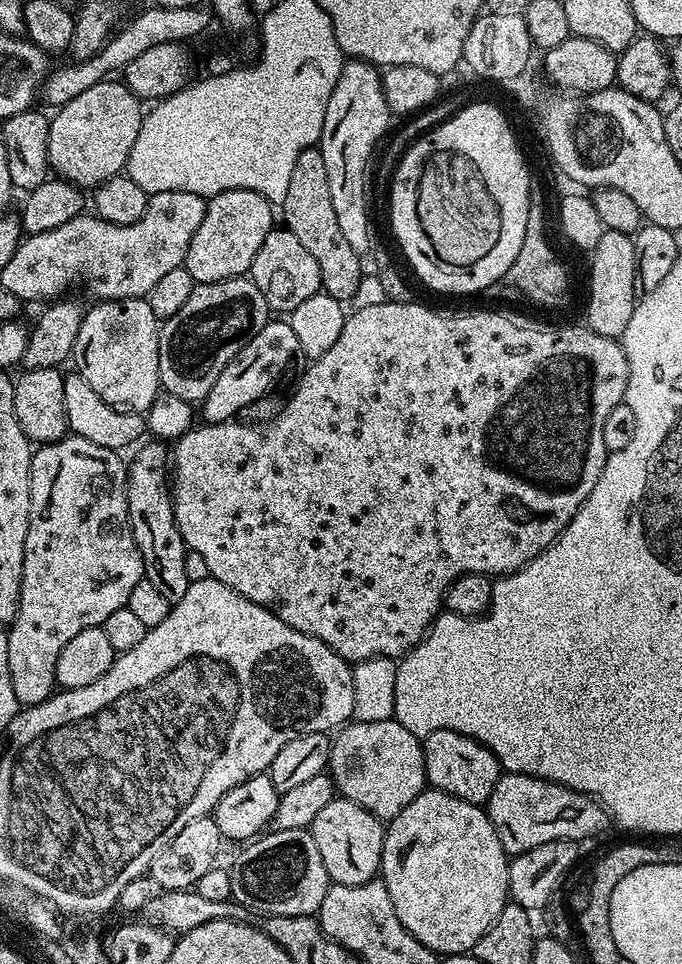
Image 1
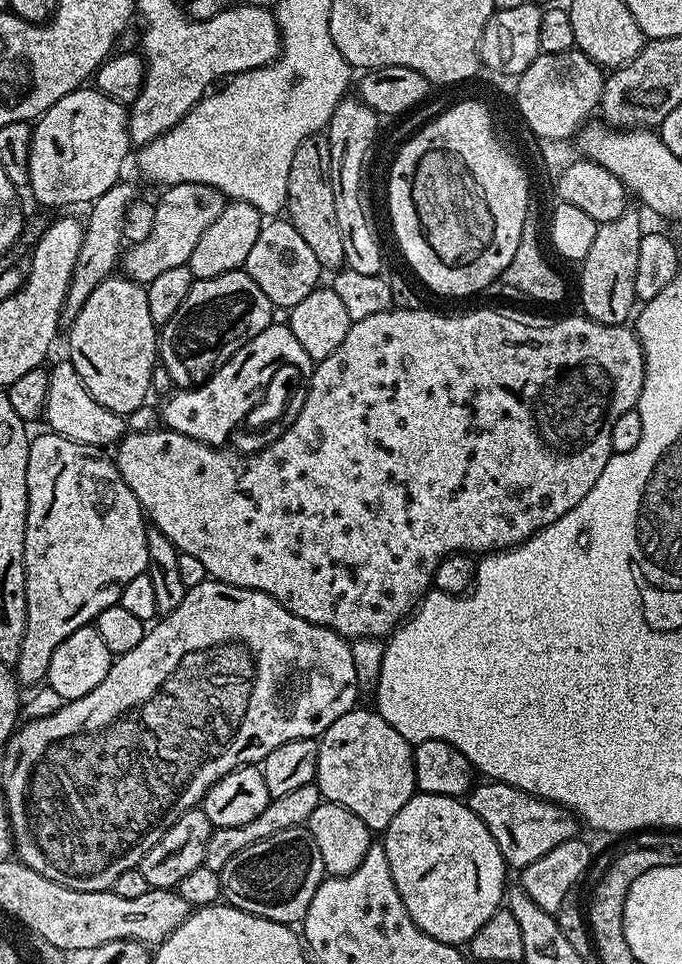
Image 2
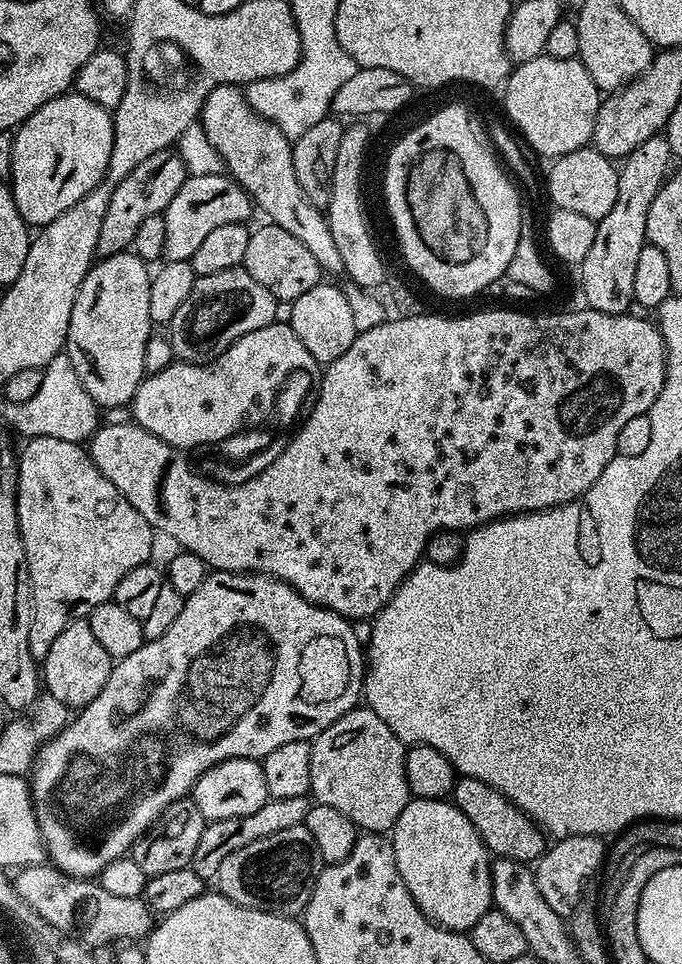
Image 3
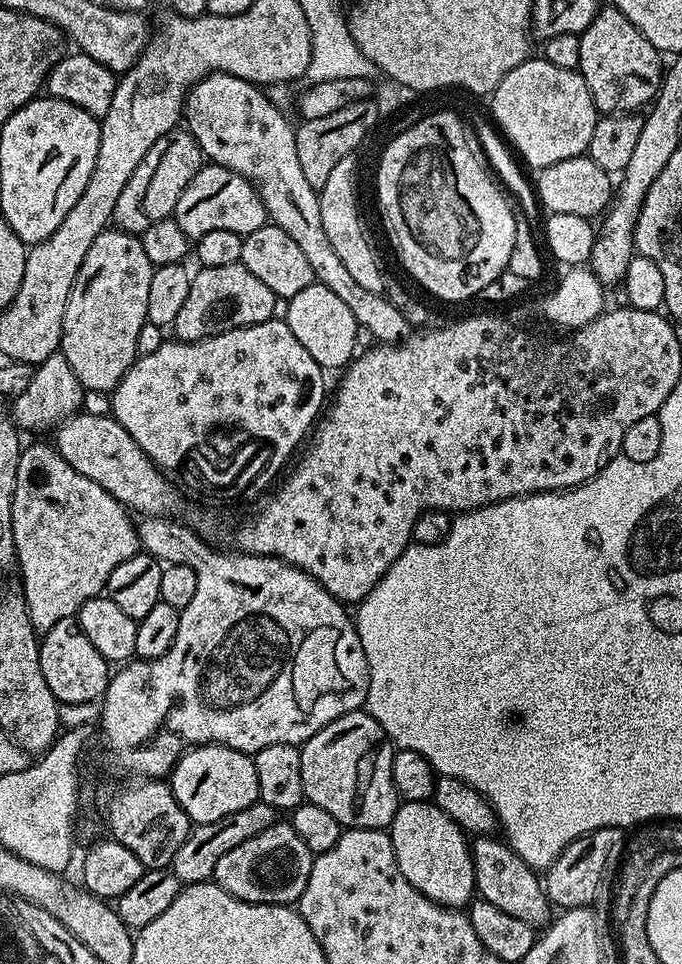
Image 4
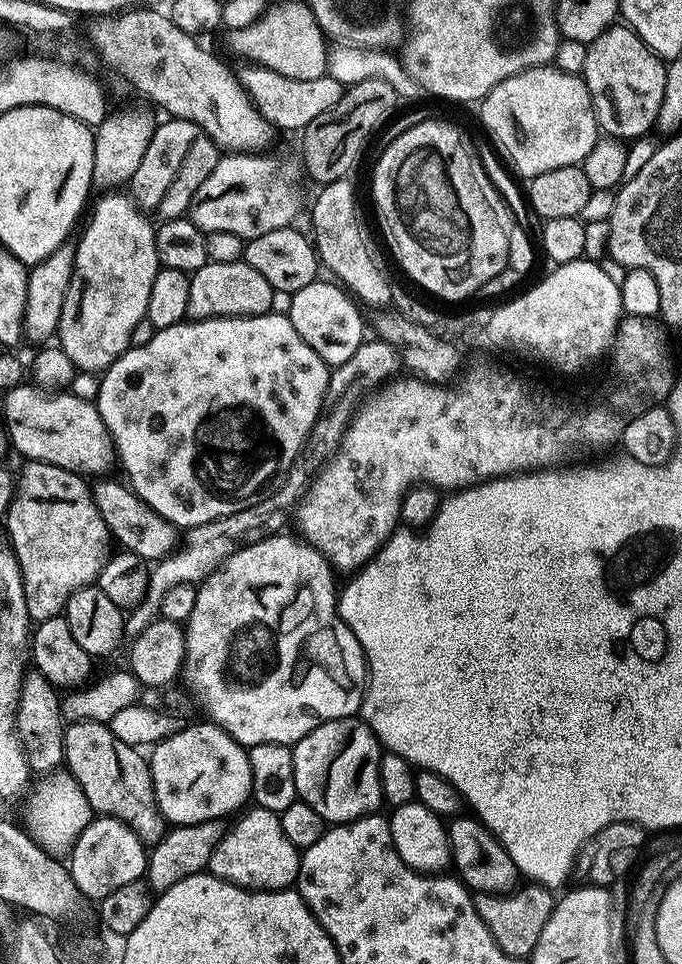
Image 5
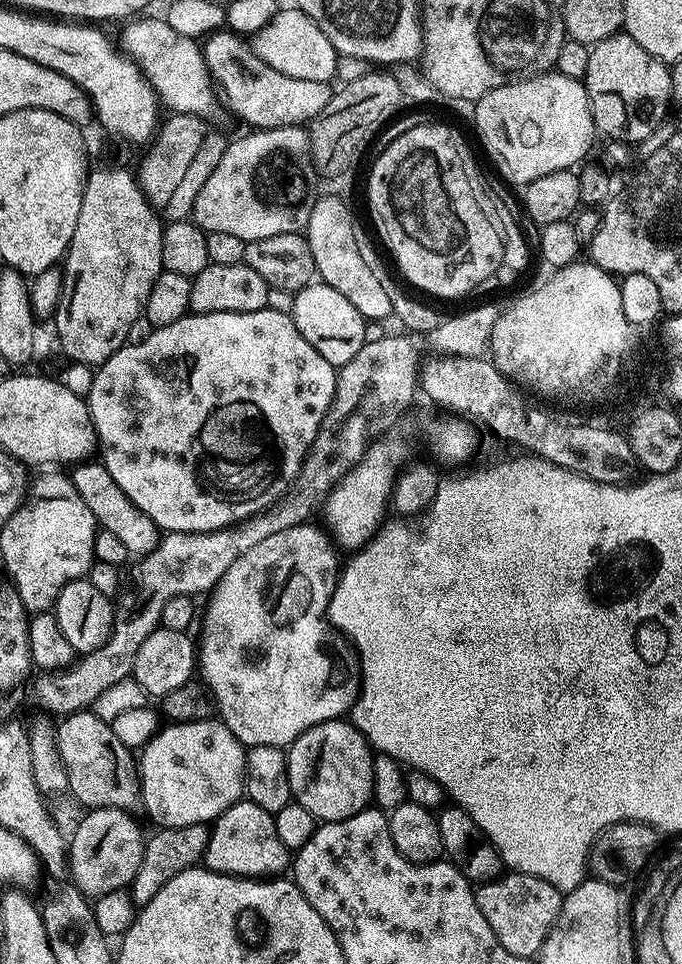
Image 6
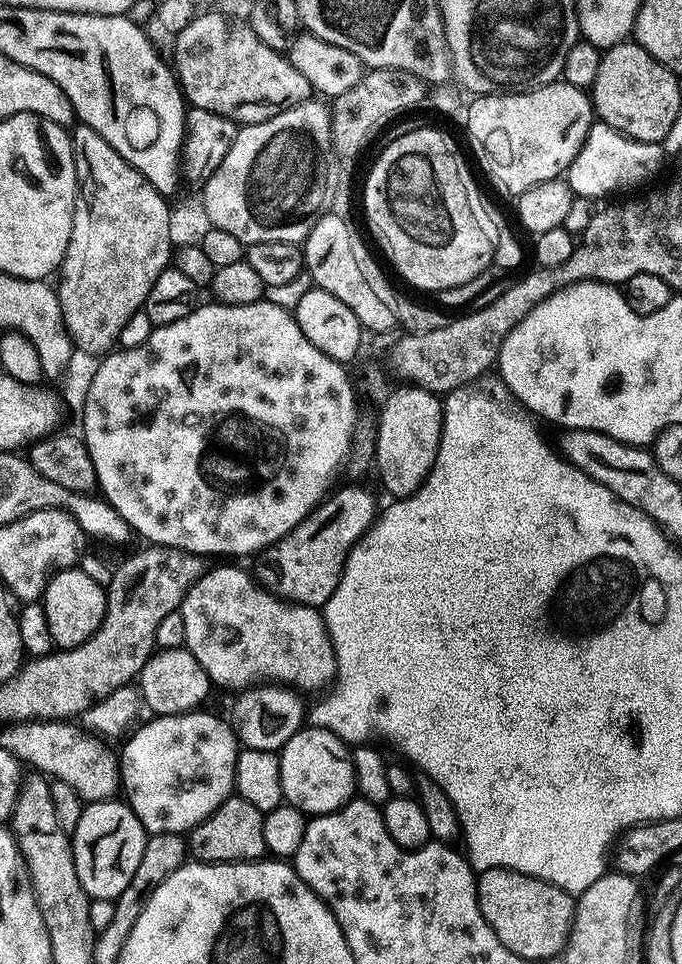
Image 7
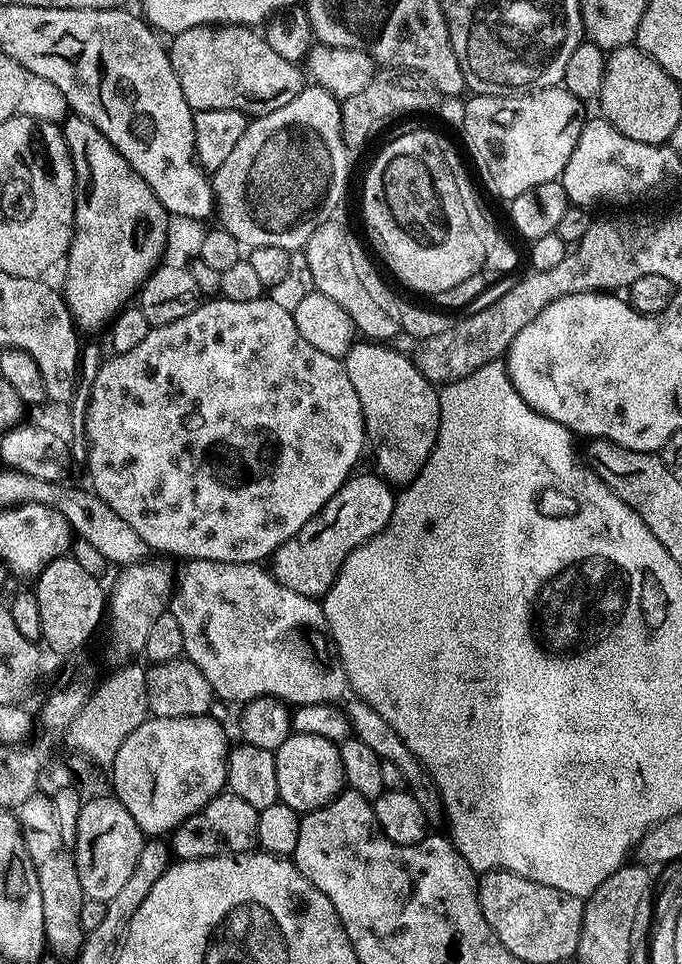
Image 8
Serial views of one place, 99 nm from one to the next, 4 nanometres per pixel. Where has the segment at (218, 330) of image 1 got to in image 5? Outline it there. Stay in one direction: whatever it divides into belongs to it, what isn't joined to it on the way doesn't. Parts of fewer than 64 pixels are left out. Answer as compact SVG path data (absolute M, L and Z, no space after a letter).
M243 259L234 262L209 262L203 264L190 276L190 306L187 319L217 320L223 316L260 316L263 312L273 311L274 293L270 282L245 264Z

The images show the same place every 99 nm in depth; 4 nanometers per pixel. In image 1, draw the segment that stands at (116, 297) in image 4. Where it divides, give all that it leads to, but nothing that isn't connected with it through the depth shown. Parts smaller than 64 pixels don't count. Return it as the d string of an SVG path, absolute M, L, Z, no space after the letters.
M137 298L135 300L101 300L93 303L93 308L89 307L84 313L82 322L78 326L78 338L72 347L72 356L77 360L78 371L81 376L86 378L86 382L90 382L90 390L94 390L94 394L98 394L98 398L102 398L107 404L114 408L119 408L125 412L147 413L151 404L155 402L157 393L161 391L160 371L158 370L158 346L160 345L160 325L161 321L156 319L154 310L150 310L147 299Z

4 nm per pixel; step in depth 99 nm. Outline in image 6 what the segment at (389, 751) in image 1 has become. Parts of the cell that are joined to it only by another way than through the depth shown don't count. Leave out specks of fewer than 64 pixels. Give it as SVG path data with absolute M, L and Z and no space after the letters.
M347 719L327 720L306 730L290 745L286 755L292 799L295 803L306 806L306 810L310 810L310 814L316 817L317 821L345 820L373 803L372 758L374 752L363 734Z

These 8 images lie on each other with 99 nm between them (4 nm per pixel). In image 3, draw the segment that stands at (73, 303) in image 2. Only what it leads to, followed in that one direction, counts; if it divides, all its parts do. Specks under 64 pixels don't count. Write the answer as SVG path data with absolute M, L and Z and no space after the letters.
M172 150L156 152L146 158L146 162L134 166L134 170L130 170L130 174L118 182L114 194L110 194L110 206L106 206L106 218L102 218L102 230L98 234L97 257L129 251L134 234L138 234L138 226L142 226L142 218L161 215L170 198L182 190L189 175L182 158Z

